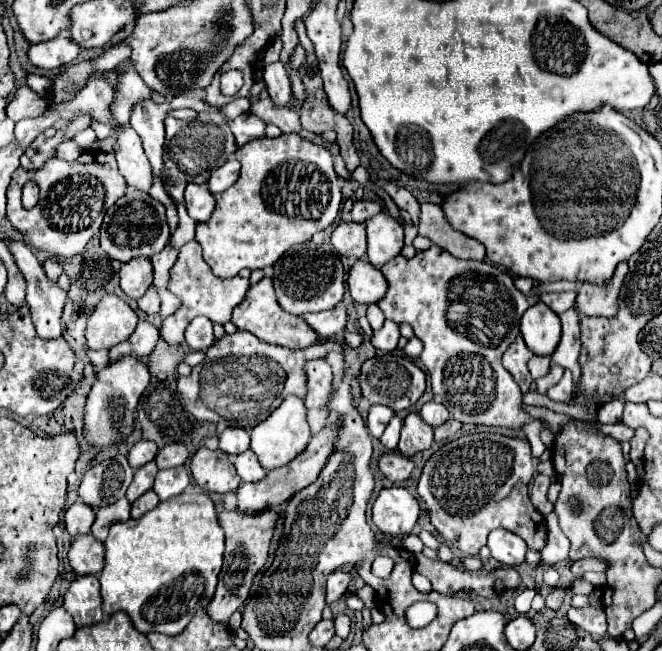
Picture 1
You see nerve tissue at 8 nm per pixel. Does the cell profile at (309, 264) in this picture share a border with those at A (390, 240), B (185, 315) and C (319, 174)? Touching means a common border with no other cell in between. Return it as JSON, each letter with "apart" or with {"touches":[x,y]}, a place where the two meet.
{"A":"apart","B":"apart","C":{"touches":[287,249]}}

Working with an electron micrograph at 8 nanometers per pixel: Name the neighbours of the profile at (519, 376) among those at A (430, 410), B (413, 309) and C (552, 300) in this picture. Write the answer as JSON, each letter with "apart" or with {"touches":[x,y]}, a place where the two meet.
{"A":"apart","B":{"touches":[507,370]},"C":"apart"}

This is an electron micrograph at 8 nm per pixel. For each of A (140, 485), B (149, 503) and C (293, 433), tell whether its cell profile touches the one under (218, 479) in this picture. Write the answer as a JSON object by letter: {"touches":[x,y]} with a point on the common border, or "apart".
{"A":"apart","B":"apart","C":"apart"}

